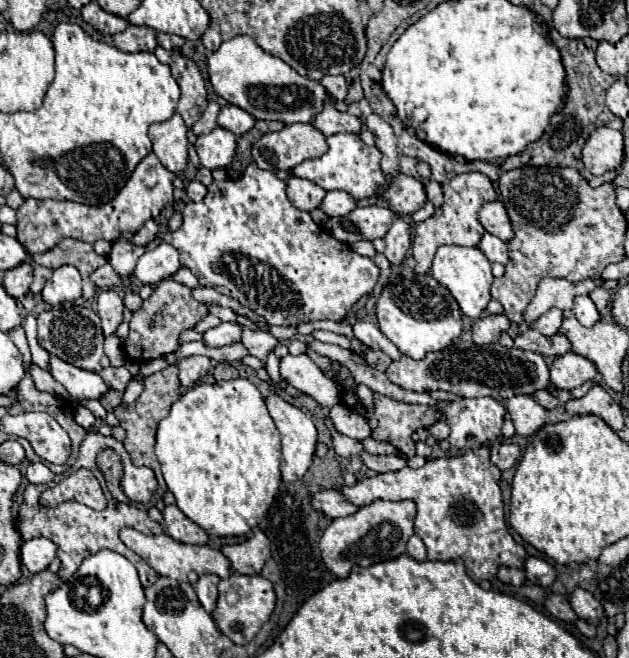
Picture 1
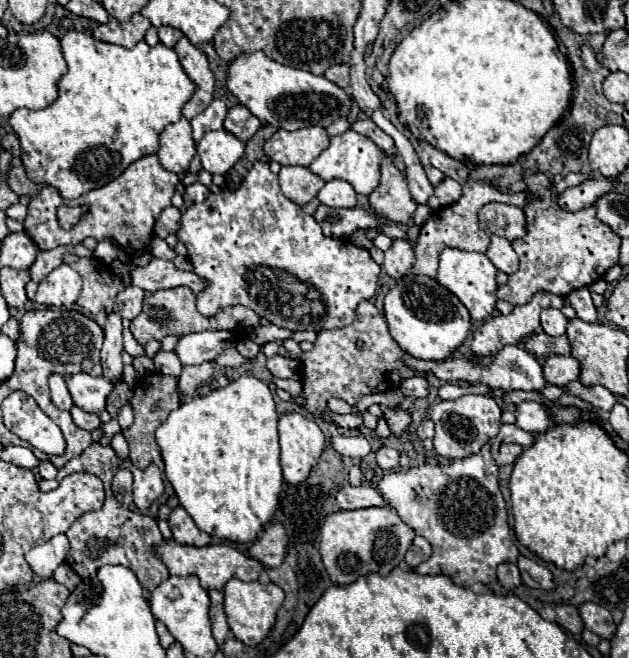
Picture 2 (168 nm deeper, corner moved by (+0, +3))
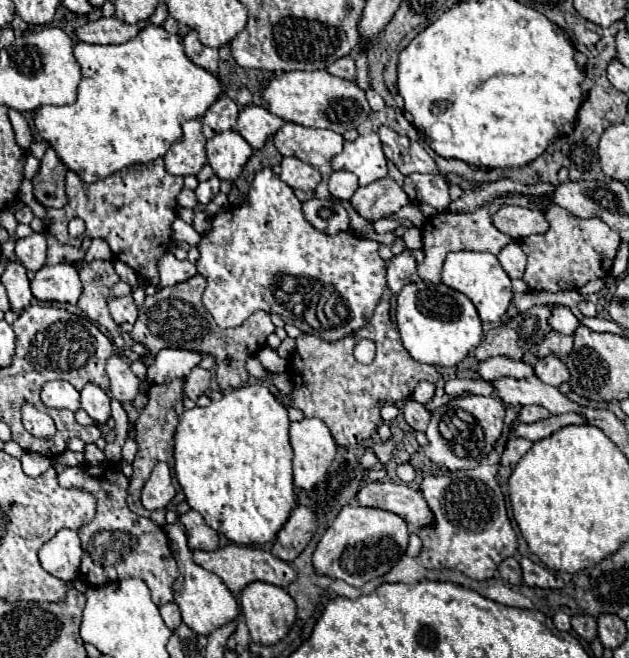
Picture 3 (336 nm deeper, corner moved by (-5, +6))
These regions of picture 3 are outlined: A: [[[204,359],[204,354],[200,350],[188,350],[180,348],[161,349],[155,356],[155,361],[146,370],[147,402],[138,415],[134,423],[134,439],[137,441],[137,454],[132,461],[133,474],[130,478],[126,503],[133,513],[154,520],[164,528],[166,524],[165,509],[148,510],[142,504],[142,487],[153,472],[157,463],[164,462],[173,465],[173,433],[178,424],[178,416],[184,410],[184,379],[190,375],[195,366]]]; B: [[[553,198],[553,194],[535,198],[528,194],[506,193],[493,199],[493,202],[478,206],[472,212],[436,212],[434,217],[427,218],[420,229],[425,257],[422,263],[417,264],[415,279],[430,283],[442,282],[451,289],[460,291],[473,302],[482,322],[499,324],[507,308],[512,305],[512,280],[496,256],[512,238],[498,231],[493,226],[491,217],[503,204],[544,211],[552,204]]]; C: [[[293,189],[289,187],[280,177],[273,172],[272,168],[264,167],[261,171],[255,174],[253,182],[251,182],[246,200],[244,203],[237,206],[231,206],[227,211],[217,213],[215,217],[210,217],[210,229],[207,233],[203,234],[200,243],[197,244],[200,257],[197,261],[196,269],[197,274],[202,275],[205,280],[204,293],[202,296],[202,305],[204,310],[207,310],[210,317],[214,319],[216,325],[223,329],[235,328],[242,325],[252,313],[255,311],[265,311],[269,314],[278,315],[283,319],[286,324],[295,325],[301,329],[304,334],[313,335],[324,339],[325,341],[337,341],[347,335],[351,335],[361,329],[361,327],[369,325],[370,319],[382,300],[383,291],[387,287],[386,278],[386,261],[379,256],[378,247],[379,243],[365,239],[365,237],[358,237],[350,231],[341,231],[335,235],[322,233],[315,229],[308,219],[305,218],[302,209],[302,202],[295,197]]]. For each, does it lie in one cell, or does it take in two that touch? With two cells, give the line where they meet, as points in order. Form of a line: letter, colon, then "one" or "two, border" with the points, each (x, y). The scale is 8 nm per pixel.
A: two, border (183, 379), (177, 377), (165, 383), (148, 383)
B: two, border (496, 255), (487, 251), (451, 251), (444, 258), (441, 267), (442, 281)
C: one

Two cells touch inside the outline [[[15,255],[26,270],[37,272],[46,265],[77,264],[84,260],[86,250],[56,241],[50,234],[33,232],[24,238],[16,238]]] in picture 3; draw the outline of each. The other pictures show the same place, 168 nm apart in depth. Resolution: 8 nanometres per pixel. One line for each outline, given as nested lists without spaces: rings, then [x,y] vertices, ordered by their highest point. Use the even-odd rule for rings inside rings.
[[[33,232],[24,238],[16,238],[15,255],[26,270],[37,272],[46,264],[46,233]]]
[[[46,233],[46,239],[46,265],[77,264],[80,260],[84,260],[86,250],[61,244],[48,233]]]

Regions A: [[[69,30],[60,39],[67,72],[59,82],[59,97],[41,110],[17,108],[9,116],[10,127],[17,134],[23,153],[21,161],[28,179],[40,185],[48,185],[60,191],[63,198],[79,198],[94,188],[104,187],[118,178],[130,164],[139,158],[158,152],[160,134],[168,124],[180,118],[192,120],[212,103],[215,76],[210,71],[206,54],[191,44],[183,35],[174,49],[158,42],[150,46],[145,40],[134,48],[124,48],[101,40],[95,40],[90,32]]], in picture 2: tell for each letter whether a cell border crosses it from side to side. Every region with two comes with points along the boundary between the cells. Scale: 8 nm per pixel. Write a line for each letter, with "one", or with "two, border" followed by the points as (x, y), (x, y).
A: two, border (174, 49), (179, 64), (195, 83), (193, 93), (182, 108), (183, 116)

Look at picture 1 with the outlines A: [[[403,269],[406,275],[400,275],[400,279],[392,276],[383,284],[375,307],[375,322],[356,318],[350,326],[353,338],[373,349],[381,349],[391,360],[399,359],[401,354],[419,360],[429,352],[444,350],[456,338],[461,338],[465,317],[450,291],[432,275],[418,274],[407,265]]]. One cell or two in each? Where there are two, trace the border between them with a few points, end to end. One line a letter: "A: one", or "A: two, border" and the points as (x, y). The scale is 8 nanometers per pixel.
A: two, border (375, 322), (379, 330), (401, 353)

